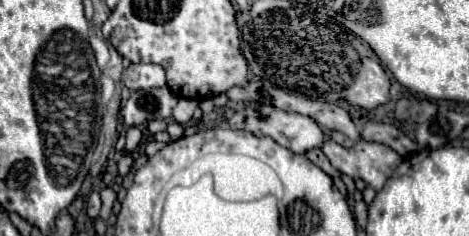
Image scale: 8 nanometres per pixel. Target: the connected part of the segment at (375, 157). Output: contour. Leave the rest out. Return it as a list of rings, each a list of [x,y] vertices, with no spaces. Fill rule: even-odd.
[[[327,140],[321,150],[325,152],[335,170],[355,180],[357,178],[365,180],[365,184],[371,186],[375,192],[383,188],[387,178],[401,162],[401,156],[393,148],[365,140],[357,142],[353,148],[343,148],[337,142]],[[341,156],[343,156],[343,166],[341,166]]]

